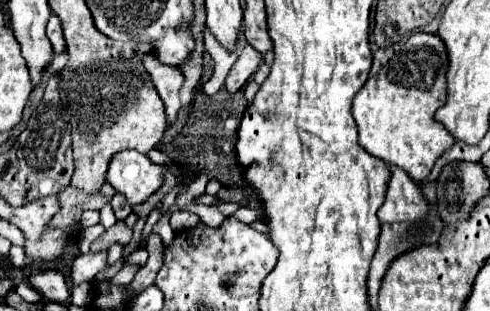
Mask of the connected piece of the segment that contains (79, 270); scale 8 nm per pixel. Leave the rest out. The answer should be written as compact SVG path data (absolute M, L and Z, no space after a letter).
M108 251L78 255L72 263L72 283L92 281L108 265Z

